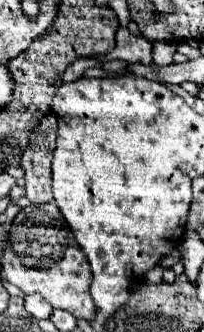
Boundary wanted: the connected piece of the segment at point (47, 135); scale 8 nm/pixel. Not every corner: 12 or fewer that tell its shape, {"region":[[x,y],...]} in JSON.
{"region":[[57,115],[33,129],[21,157],[31,203],[51,203]]}

